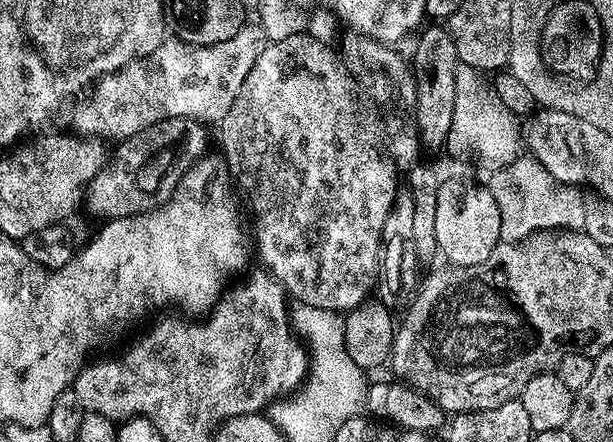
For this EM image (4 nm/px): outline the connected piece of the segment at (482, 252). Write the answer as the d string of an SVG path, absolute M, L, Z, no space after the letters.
M444 180L438 190L438 210L434 210L434 238L441 257L445 256L449 265L478 266L490 258L490 254L501 243L499 228L499 206L488 186L483 183L471 184L468 180Z

